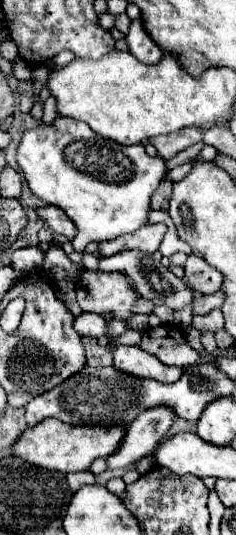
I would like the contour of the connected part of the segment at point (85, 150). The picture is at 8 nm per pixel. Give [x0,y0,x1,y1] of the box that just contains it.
[18,117,166,251]

